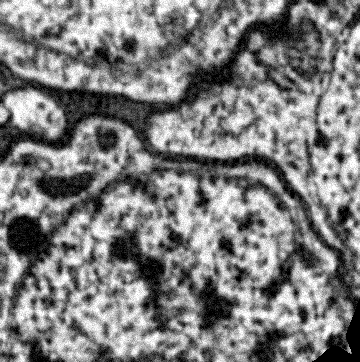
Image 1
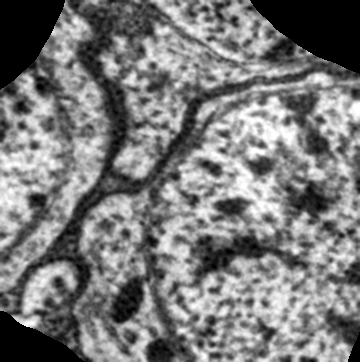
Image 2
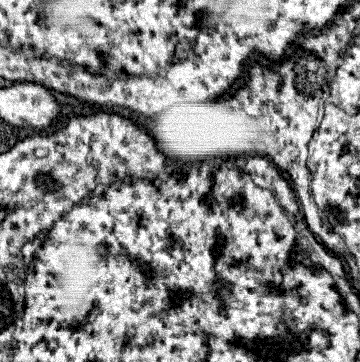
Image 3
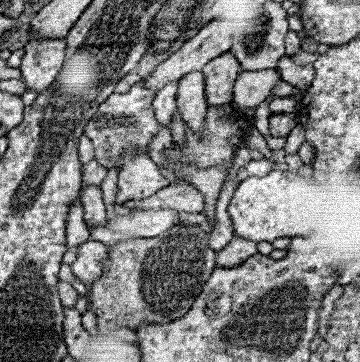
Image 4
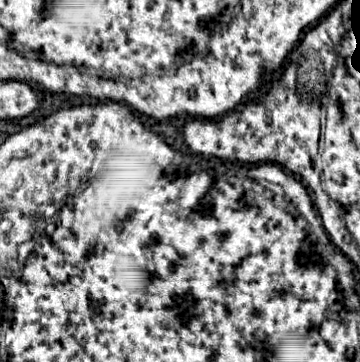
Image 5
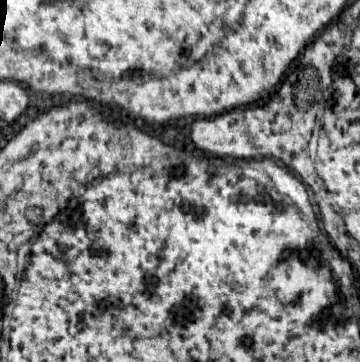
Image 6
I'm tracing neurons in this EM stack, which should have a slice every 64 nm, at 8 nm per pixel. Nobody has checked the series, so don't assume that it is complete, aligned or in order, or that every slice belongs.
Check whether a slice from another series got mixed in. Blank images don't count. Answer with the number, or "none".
4

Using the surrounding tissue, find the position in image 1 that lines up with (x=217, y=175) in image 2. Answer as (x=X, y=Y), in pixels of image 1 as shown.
(x=199, y=214)

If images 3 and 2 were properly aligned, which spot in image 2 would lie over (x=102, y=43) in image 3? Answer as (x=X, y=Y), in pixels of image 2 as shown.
(x=24, y=197)

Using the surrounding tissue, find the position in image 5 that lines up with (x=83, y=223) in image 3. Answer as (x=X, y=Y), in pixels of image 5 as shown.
(x=75, y=221)

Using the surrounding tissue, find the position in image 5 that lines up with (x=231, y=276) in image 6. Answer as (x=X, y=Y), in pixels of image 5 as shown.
(x=233, y=276)

